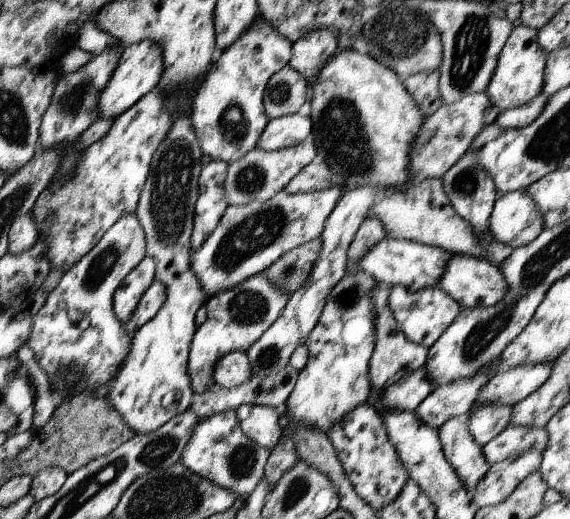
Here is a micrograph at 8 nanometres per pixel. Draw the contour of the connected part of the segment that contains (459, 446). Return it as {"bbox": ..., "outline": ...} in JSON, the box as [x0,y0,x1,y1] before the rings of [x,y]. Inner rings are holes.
{"bbox":[438,416,490,490],"outline":[[[461,416],[449,419],[439,427],[438,435],[449,465],[455,469],[467,489],[475,490],[490,466],[483,456],[482,448],[468,431],[467,419]]]}

